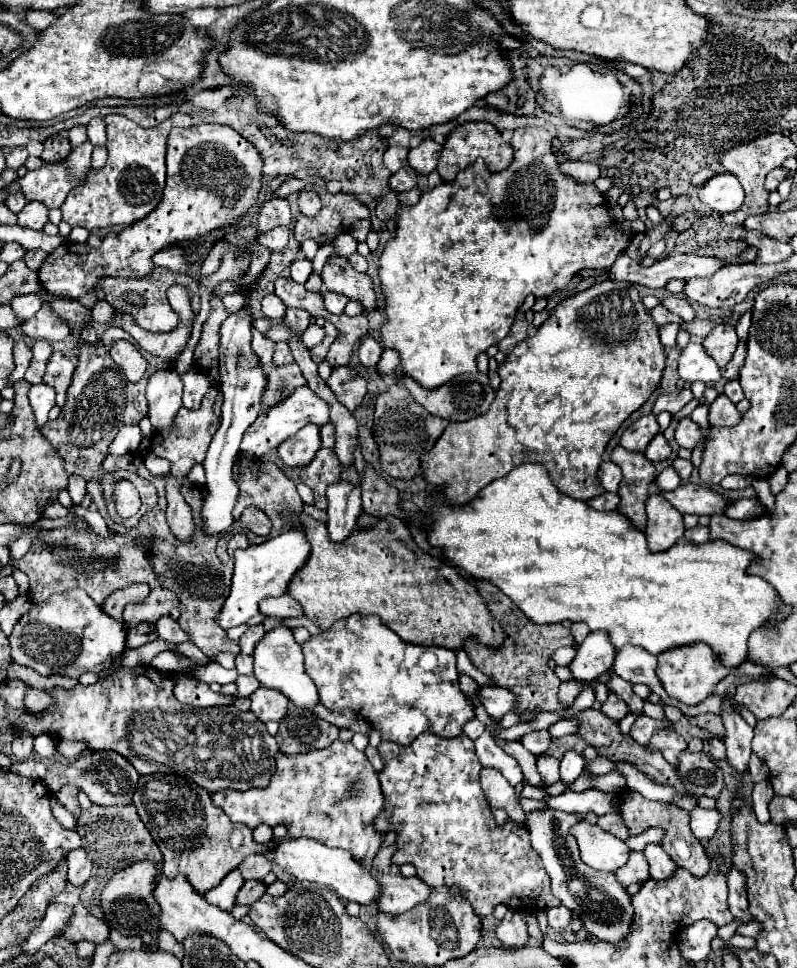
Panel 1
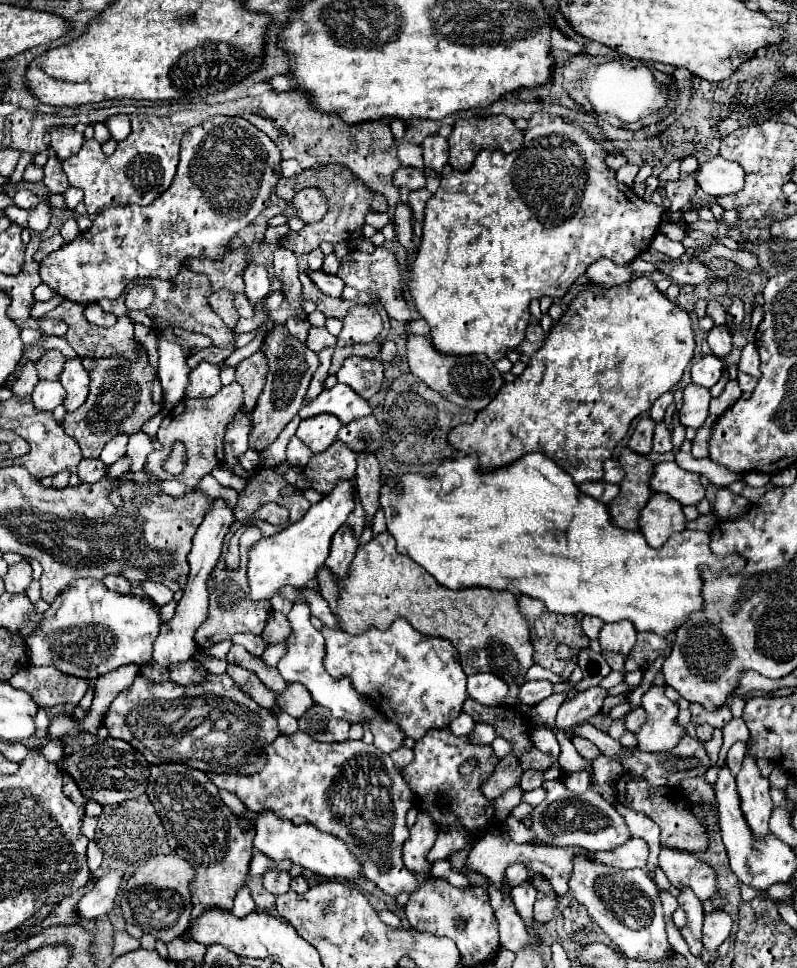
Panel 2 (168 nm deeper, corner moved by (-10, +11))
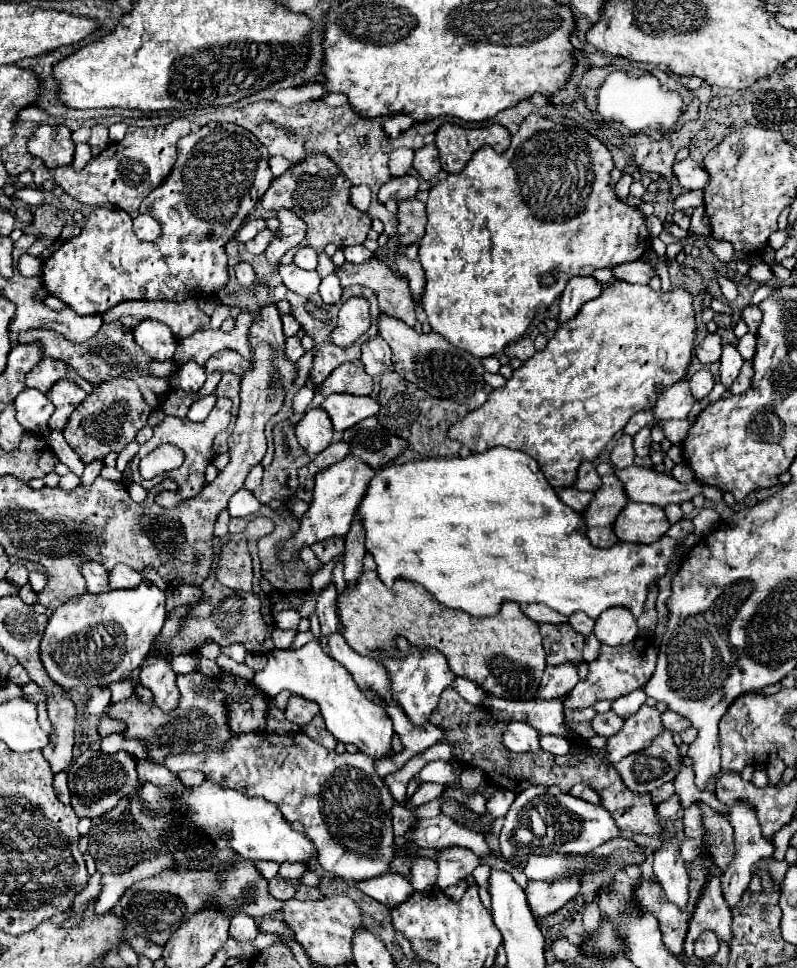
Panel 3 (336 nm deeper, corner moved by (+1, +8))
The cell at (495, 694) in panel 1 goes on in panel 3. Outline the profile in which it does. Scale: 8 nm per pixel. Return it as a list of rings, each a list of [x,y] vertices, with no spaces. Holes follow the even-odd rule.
[[[562,663],[556,667],[546,667],[544,679],[540,683],[540,689],[536,693],[538,699],[554,699],[554,697],[564,697],[576,683],[580,681],[578,675],[578,665],[574,663]]]

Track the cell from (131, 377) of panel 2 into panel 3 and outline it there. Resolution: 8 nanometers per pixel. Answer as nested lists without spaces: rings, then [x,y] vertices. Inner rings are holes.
[[[124,377],[110,379],[108,383],[98,385],[94,393],[84,403],[80,403],[80,407],[76,407],[64,429],[64,439],[86,465],[92,461],[104,461],[110,451],[122,451],[134,441],[136,433],[146,425],[150,411],[152,409],[146,405],[144,415],[144,399],[134,381]]]

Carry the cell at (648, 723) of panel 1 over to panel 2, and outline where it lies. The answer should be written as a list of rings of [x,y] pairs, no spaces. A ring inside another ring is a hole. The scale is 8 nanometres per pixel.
[[[637,708],[637,710],[631,710],[631,712],[627,714],[625,726],[627,726],[627,730],[631,730],[631,732],[639,732],[639,728],[645,724],[645,720],[647,720],[647,714],[643,712],[643,708]]]

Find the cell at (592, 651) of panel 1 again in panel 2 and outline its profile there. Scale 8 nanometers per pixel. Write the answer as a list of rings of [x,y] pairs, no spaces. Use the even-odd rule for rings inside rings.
[[[629,620],[605,624],[599,632],[601,652],[619,652],[621,656],[627,656],[635,644],[635,636],[637,630]]]

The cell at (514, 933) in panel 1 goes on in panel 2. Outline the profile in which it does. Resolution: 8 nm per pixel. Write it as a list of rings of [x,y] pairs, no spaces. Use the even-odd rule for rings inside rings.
[[[537,894],[537,902],[535,902],[535,912],[533,912],[533,918],[537,924],[545,924],[553,918],[553,910],[557,906],[557,900],[553,898],[547,898],[545,894]]]

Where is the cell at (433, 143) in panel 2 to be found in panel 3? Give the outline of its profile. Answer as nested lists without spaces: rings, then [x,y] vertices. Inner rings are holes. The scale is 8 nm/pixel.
[[[426,145],[422,149],[416,151],[414,157],[414,169],[418,171],[418,175],[426,181],[434,179],[440,173],[440,161],[438,161],[438,151],[434,145]]]

